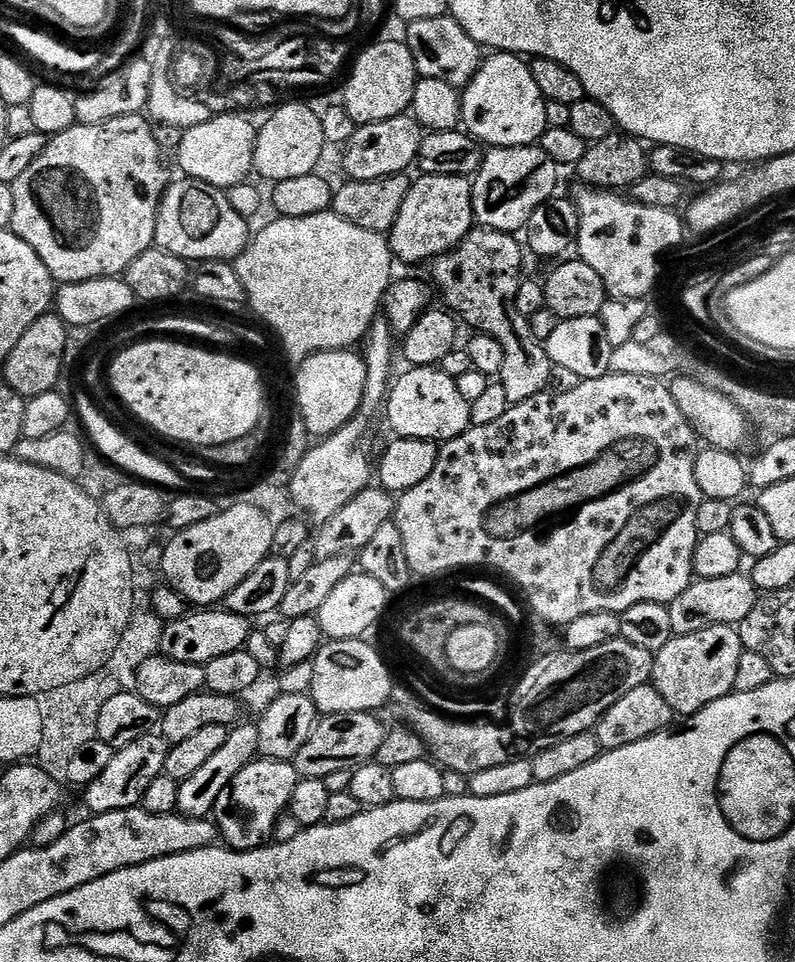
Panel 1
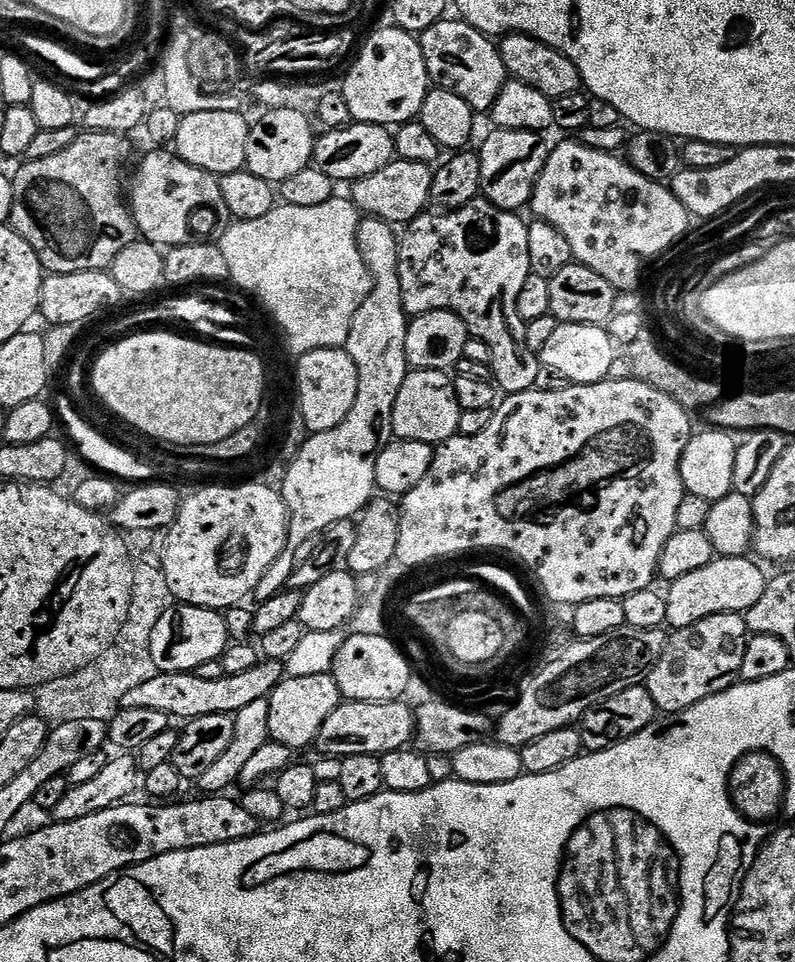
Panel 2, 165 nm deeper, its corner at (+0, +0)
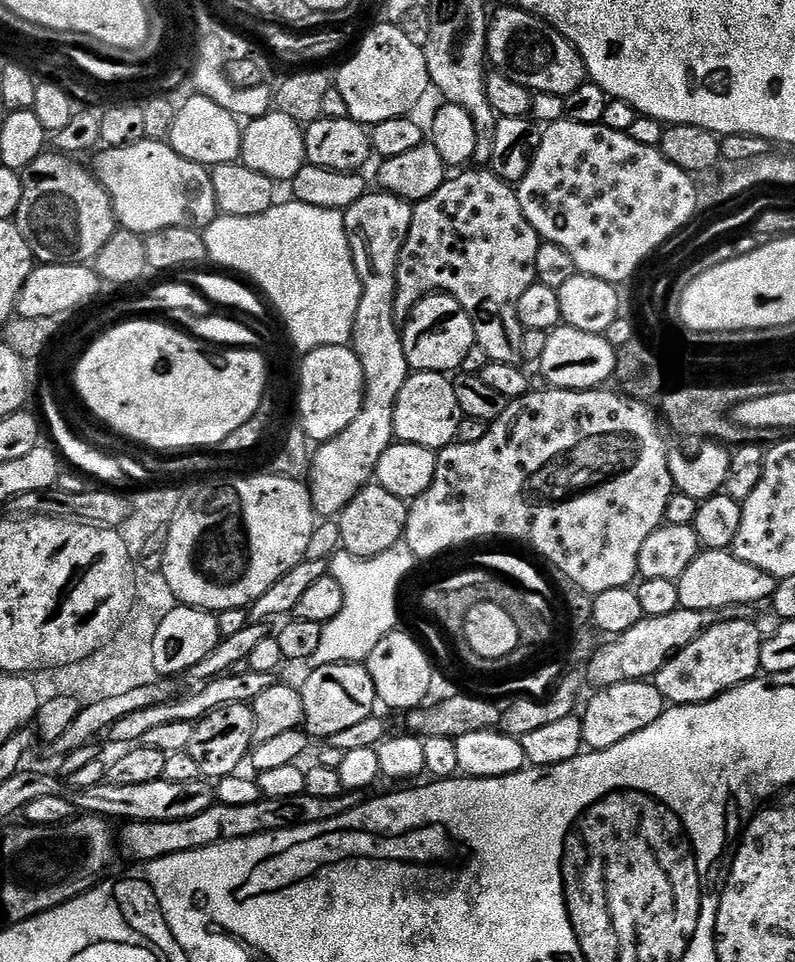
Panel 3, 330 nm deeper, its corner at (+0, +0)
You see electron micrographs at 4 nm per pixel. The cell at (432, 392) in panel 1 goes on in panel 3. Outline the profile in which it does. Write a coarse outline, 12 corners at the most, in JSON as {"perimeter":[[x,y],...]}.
{"perimeter":[[412,372],[394,406],[401,444],[447,448],[464,411],[445,373]]}

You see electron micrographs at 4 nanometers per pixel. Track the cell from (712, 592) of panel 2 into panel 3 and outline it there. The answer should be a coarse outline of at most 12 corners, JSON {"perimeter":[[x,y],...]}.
{"perimeter":[[702,550],[676,581],[680,607],[771,601],[776,577],[728,550]]}

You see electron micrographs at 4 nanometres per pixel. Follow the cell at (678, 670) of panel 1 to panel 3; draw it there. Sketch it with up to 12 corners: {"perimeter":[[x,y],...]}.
{"perimeter":[[717,619],[654,682],[669,705],[704,704],[757,679],[762,632]]}

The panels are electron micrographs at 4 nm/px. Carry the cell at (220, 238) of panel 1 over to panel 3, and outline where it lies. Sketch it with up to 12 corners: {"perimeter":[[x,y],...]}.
{"perimeter":[[165,141],[105,147],[94,175],[121,229],[217,218],[211,171]]}

